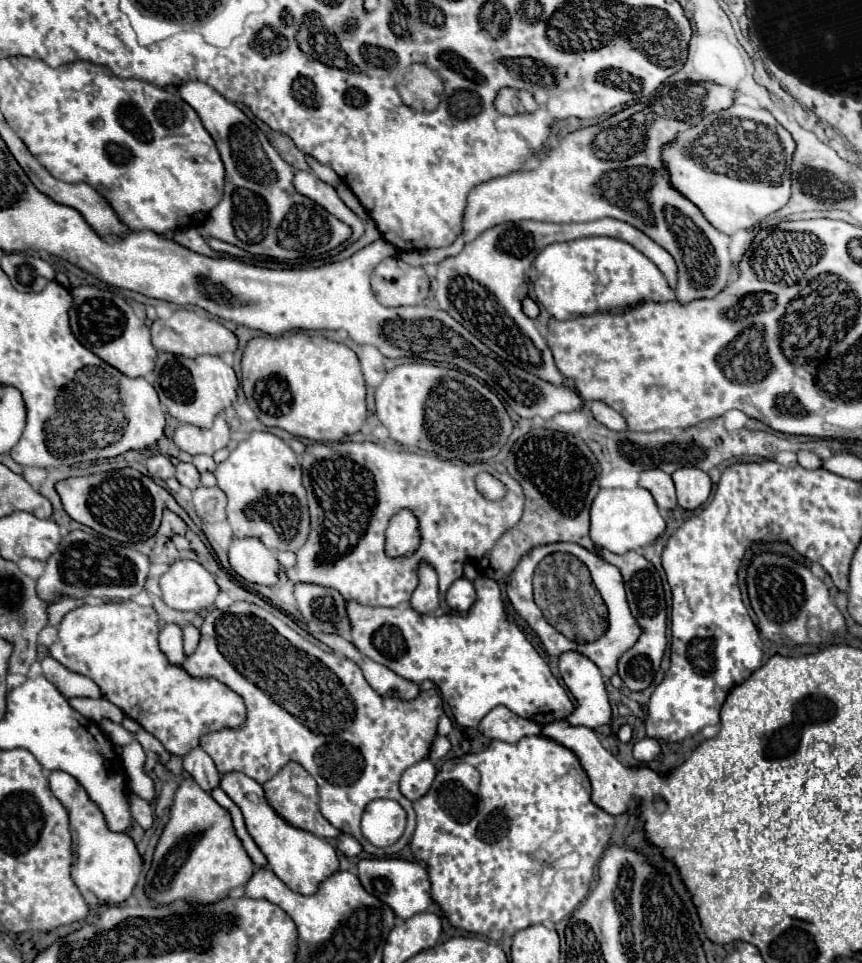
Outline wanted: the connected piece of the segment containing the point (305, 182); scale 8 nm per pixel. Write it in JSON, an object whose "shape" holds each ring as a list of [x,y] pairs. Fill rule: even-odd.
{"shape":[[[297,171],[293,183],[295,183],[295,189],[297,189],[301,195],[313,199],[313,201],[319,203],[321,207],[325,207],[331,215],[335,215],[339,221],[347,223],[347,225],[353,229],[353,235],[351,235],[351,239],[349,239],[351,243],[357,241],[357,239],[363,235],[363,231],[365,231],[363,221],[339,199],[337,191],[335,191],[331,185],[327,185],[325,181],[321,181],[315,173]]]}

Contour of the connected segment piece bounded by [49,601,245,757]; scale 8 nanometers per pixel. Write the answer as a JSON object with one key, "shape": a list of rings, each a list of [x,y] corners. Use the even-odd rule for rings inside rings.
{"shape":[[[133,601],[81,605],[61,619],[59,639],[49,647],[49,653],[69,671],[93,679],[107,701],[115,703],[127,717],[155,735],[171,755],[183,757],[187,751],[191,751],[191,747],[199,745],[203,735],[241,727],[245,723],[245,703],[241,695],[235,695],[235,691],[231,691],[225,683],[219,683],[219,679],[195,679],[187,675],[181,665],[173,665],[159,649],[159,629],[161,621],[153,607],[141,607]]]}

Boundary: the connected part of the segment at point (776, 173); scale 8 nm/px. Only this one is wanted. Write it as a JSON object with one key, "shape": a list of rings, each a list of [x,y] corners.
{"shape":[[[735,103],[725,111],[705,115],[689,131],[675,135],[671,143],[661,147],[661,159],[671,187],[691,199],[715,229],[729,235],[729,253],[738,263],[751,247],[756,233],[764,229],[761,226],[767,221],[763,219],[781,209],[791,197],[789,167],[793,151],[795,143],[789,131],[767,109]]]}

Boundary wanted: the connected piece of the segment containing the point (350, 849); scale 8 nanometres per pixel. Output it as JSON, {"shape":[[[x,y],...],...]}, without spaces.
{"shape":[[[345,833],[339,835],[337,847],[339,847],[339,851],[343,851],[347,857],[355,857],[355,855],[361,853],[361,845],[359,845],[359,841],[357,841],[355,837],[351,837],[351,835],[345,835]]]}

